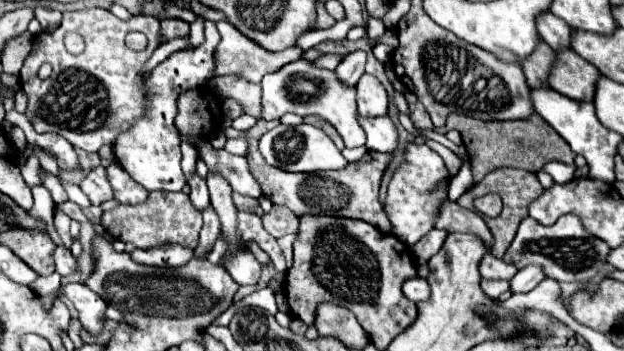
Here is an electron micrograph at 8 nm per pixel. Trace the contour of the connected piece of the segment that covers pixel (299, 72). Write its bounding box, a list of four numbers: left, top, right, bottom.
[262,60,366,148]

